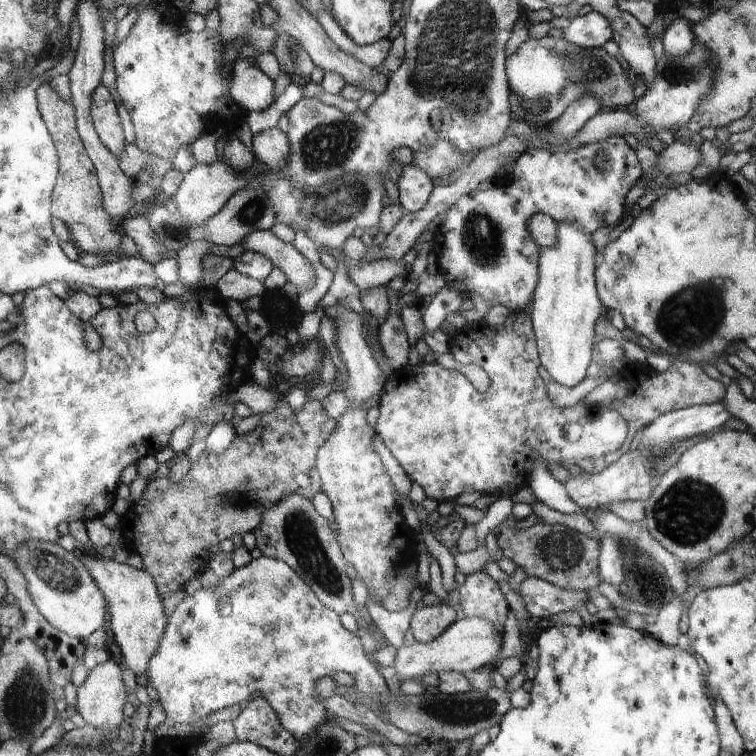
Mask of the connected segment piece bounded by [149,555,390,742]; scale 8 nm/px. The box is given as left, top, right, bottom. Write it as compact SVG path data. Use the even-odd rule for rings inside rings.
M261 555L259 558L252 559L246 566L238 567L234 569L232 574L228 575L228 578L219 578L219 583L212 588L202 588L193 595L189 595L182 601L178 608L173 612L170 617L170 623L167 628L167 634L164 635L163 643L161 644L159 654L152 659L150 667L150 680L151 686L153 686L160 696L160 702L164 705L168 714L178 722L178 724L190 724L200 720L212 712L218 712L218 710L234 706L234 704L245 704L247 695L252 694L254 691L264 697L264 700L270 704L272 710L278 717L280 726L284 728L286 732L290 732L292 736L298 741L302 742L304 738L314 730L318 728L322 722L324 722L324 708L298 708L298 706L308 706L308 704L316 704L316 694L314 694L314 682L322 677L330 677L334 672L342 670L348 672L355 680L355 687L359 689L360 695L364 700L370 700L372 704L376 704L378 710L373 710L375 715L386 723L386 710L388 696L388 686L382 678L382 674L378 672L378 668L368 660L368 656L364 654L362 650L362 644L358 642L356 634L350 634L348 630L342 628L340 620L338 620L338 614L330 608L326 608L314 592L286 562L280 559L270 558L266 555Z

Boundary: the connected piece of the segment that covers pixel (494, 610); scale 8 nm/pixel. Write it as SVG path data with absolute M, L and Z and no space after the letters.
M484 571L466 575L459 592L465 618L484 616L486 620L498 624L499 628L504 628L508 618L508 604L493 578Z

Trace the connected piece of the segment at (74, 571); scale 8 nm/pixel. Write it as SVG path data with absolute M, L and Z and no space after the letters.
M52 542L24 544L16 558L20 568L28 577L36 606L62 632L80 639L87 639L100 630L109 615L109 602L95 577L72 551Z

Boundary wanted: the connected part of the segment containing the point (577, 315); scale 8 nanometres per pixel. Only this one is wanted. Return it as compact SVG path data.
M556 224L556 246L543 248L539 256L539 284L528 308L539 341L540 356L544 356L545 372L553 382L576 386L586 378L594 346L594 322L602 314L598 300L598 285L594 282L595 240L574 224Z

